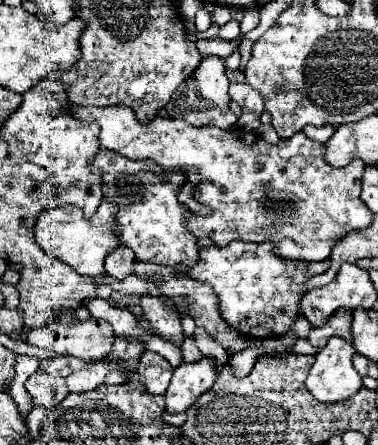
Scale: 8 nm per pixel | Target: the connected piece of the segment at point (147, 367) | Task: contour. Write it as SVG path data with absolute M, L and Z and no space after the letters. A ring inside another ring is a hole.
M145 351L141 355L141 361L137 363L135 369L139 381L145 385L147 393L157 393L163 395L167 391L167 385L171 381L173 375L173 367L169 365L169 361L165 357L161 357L159 353L153 351Z

